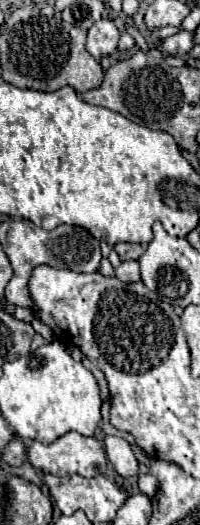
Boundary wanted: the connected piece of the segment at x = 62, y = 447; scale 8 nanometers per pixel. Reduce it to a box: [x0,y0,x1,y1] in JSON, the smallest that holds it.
[27,432,107,478]

